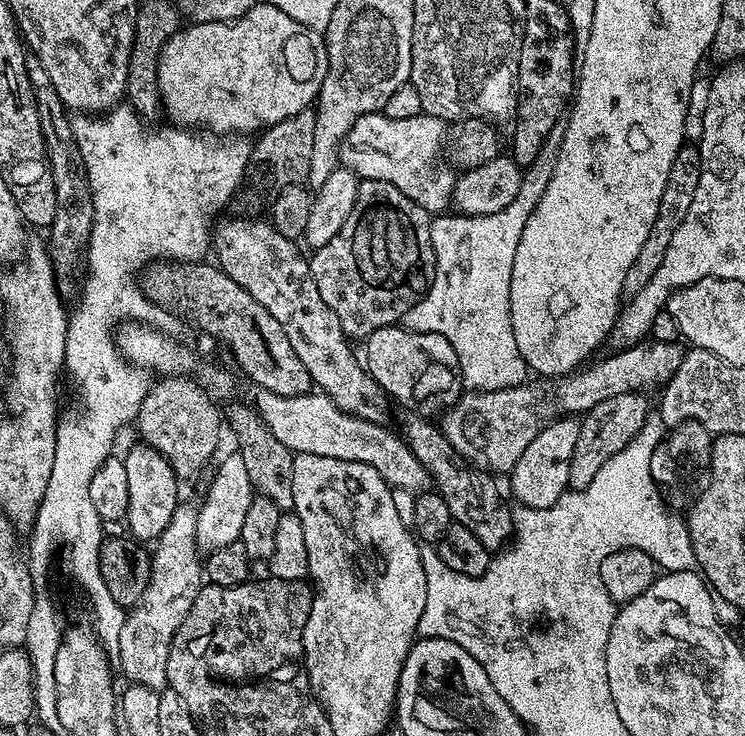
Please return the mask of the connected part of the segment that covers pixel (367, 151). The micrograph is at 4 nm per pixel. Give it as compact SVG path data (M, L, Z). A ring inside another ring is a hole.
M372 112L369 116L363 116L356 120L356 125L344 135L344 141L340 143L339 163L345 168L351 168L357 177L365 180L381 180L390 182L390 186L398 186L410 202L418 202L418 206L425 208L430 214L444 214L449 211L452 203L452 188L456 184L457 173L451 172L440 161L440 147L446 140L445 121L437 116L418 115L409 120L391 120L390 117L380 112Z

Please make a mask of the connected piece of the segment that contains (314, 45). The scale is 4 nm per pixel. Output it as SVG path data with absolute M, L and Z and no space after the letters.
M256 5L231 22L189 23L176 31L162 46L157 59L157 88L163 115L168 115L172 119L169 121L181 129L256 134L312 108L319 97L327 69L328 51L323 31L302 25L277 6Z

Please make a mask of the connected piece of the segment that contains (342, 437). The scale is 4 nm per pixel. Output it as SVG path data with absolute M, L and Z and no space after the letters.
M263 390L257 391L255 411L266 422L274 438L278 438L293 454L322 454L326 458L342 458L374 466L378 474L393 489L401 488L419 494L429 487L430 477L422 462L408 448L399 435L396 436L384 424L375 424L342 410L330 397L310 390L301 396L283 396Z

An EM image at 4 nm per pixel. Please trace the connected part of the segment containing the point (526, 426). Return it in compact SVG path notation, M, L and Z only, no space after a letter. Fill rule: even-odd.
M641 342L616 350L613 356L588 368L583 367L559 378L532 378L513 388L468 390L460 401L443 413L445 438L462 454L462 458L489 474L510 474L526 446L554 420L569 414L583 414L598 402L627 392L647 393L647 388L663 389L684 361L685 349L679 343Z

